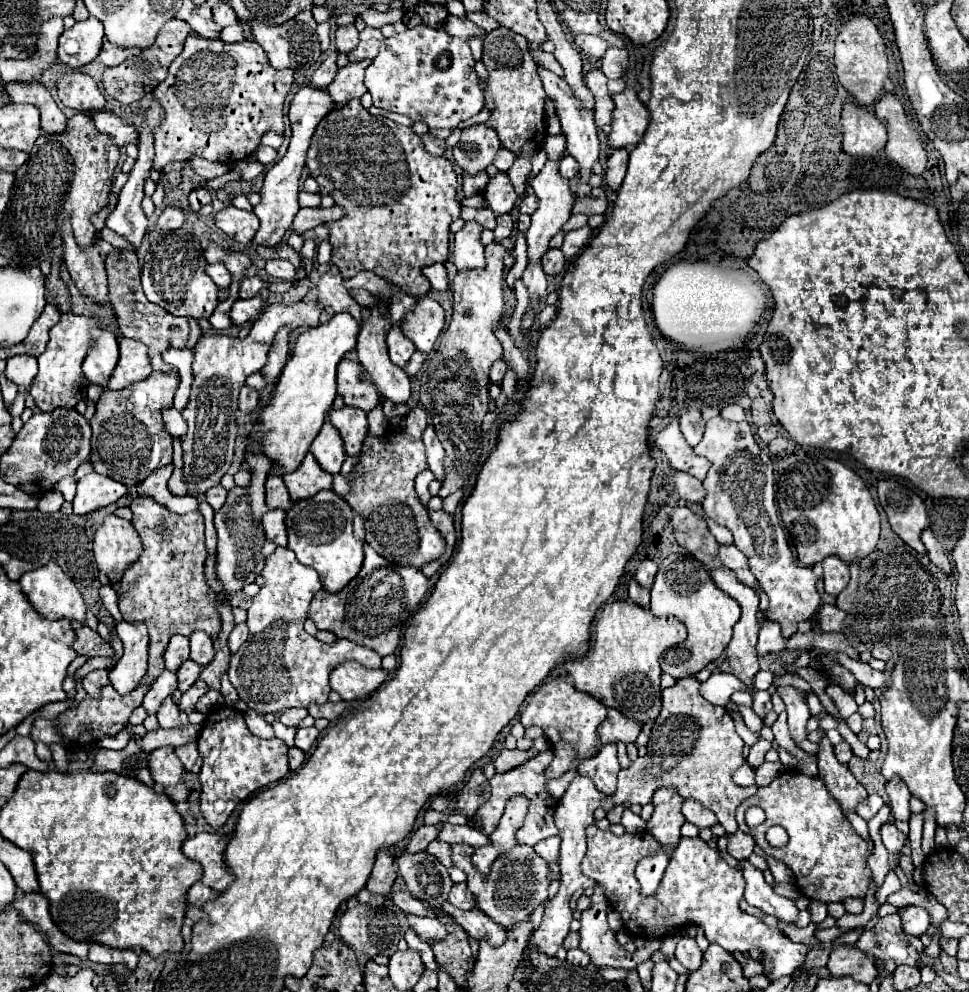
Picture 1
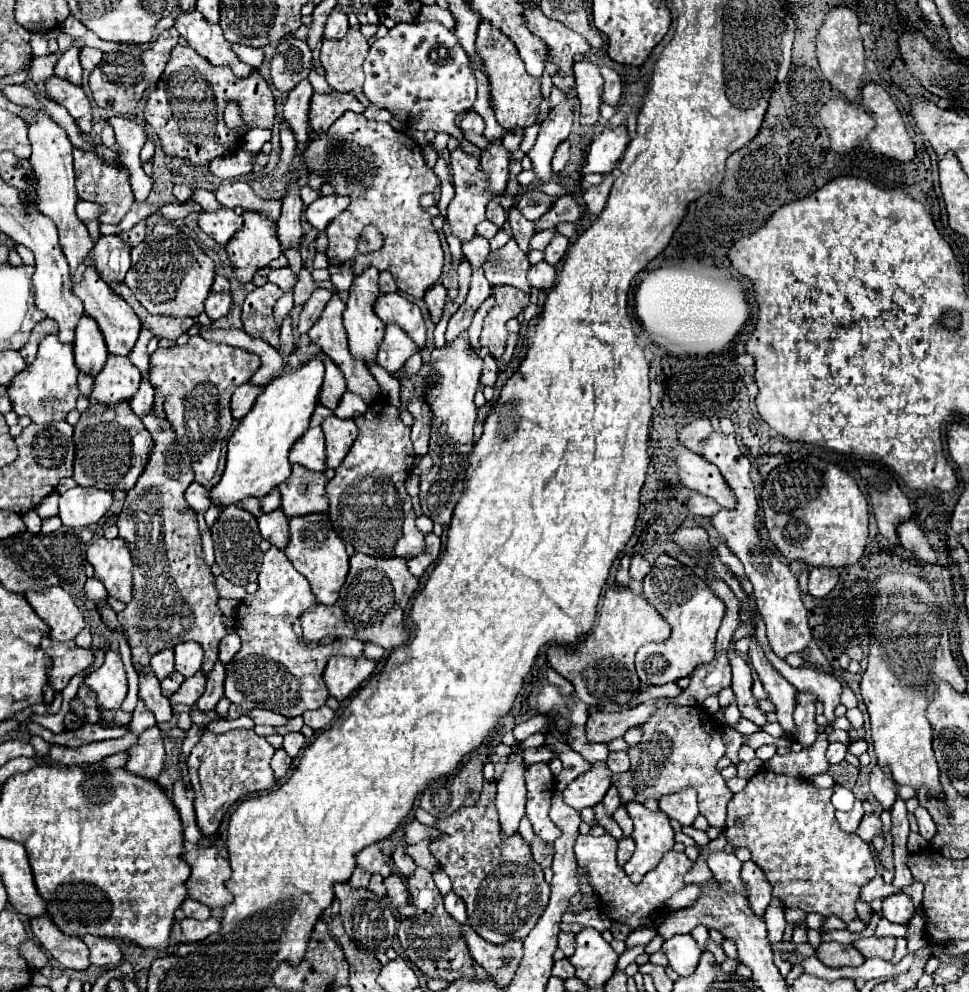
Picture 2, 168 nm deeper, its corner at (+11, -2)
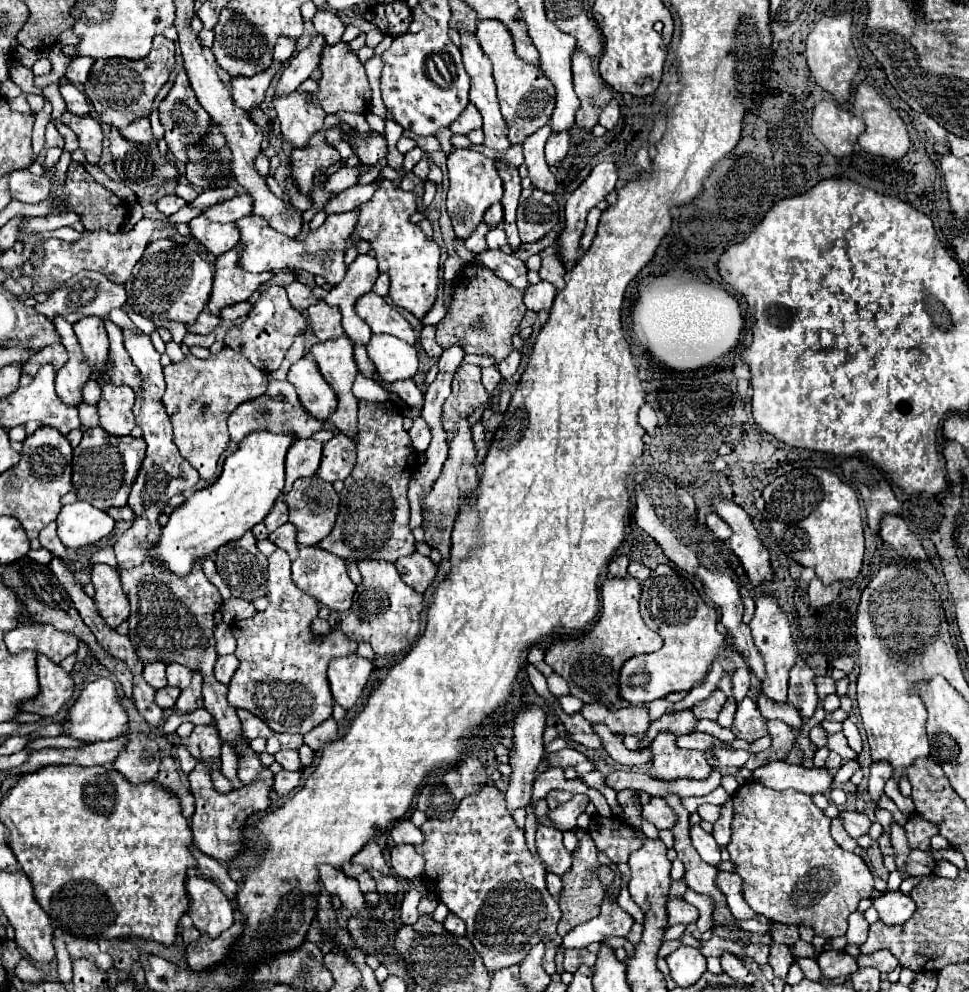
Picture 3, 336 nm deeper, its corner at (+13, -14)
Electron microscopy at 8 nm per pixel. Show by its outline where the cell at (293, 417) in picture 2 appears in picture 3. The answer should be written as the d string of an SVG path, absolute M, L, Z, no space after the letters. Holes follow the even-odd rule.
M249 433L225 459L221 477L213 485L193 493L169 515L169 523L163 527L161 539L157 547L151 549L151 555L165 561L175 575L187 575L193 561L207 557L223 543L239 539L255 523L261 523L271 511L275 499L283 493L285 455L295 439L293 433Z

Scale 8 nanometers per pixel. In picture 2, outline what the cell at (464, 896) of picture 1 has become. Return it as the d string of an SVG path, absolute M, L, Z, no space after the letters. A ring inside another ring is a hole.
M453 891L445 895L445 909L447 909L447 913L449 913L455 921L459 921L459 923L465 923L465 921L467 921L465 903L463 903L463 899L457 897Z

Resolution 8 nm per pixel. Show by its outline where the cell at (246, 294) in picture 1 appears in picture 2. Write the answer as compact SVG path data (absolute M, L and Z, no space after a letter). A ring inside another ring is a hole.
M209 293L209 297L205 299L205 313L209 315L209 319L221 319L227 315L231 307L231 295L229 293Z

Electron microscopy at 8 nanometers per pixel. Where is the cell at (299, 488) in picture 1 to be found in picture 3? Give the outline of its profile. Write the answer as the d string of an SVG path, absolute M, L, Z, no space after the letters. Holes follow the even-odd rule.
M317 475L313 477L303 477L293 483L293 489L283 495L287 507L289 507L289 521L297 527L297 541L303 545L317 545L323 537L331 533L331 527L337 517L339 509L339 495L335 493L333 485L319 479Z

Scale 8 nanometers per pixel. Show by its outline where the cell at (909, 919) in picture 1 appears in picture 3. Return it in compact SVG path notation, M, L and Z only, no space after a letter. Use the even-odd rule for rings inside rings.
M885 891L881 897L873 899L873 907L879 913L879 919L885 925L903 925L911 919L915 911L915 903L909 895L903 895L901 891Z

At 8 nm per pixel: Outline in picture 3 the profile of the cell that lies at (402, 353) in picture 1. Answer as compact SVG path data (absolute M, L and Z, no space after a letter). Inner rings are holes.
M373 335L367 353L383 383L409 379L417 373L417 349L393 335Z

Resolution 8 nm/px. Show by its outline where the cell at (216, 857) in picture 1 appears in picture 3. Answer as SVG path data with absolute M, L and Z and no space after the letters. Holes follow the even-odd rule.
M203 877L187 879L189 893L189 917L193 925L207 933L209 937L217 937L233 923L233 905L227 895L215 885L215 881Z

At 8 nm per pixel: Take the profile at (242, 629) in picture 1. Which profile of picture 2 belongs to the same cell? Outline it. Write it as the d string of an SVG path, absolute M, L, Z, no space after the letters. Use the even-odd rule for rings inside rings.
M229 633L227 637L223 637L221 643L219 643L219 661L223 665L227 665L235 657L239 647L241 647L241 641L239 641L237 633Z

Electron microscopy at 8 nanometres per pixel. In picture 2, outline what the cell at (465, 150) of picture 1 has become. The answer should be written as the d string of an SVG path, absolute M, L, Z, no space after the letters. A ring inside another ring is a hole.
M473 109L465 111L465 117L461 119L461 131L475 131L475 133L483 133L485 129L485 121L481 119L479 113L475 113Z

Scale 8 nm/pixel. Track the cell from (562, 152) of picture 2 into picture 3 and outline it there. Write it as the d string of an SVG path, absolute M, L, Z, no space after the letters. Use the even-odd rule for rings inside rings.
M569 133L563 135L549 135L549 141L545 145L545 157L547 157L547 165L551 169L555 169L567 155L569 149Z

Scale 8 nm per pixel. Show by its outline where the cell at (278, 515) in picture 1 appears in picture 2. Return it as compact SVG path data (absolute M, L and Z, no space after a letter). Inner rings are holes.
M281 509L259 517L259 531L263 539L273 543L275 547L285 549L289 543L289 519Z

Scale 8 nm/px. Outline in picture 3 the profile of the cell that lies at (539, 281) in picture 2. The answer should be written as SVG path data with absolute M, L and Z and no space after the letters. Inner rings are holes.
M539 281L537 285L529 285L529 287L525 289L523 301L525 301L527 309L531 309L531 311L535 311L535 313L541 311L541 309L549 311L551 305L553 305L555 295L557 295L557 289L555 289L551 283Z

